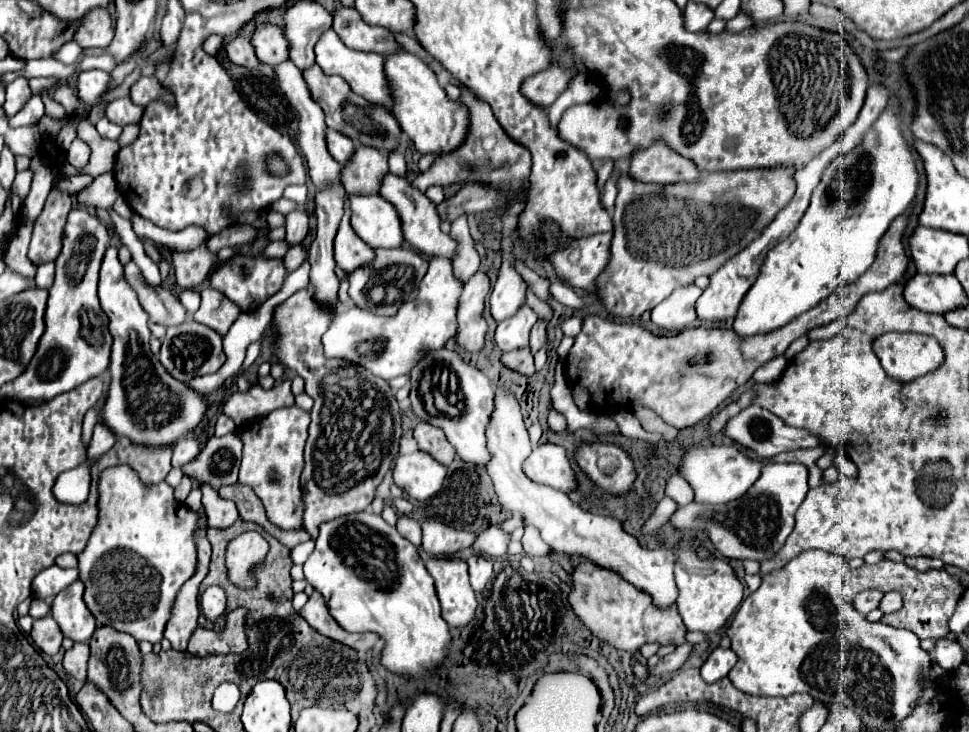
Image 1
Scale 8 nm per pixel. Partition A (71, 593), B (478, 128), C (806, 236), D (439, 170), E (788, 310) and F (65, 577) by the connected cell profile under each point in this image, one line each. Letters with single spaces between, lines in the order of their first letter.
A
B D
C E
F

